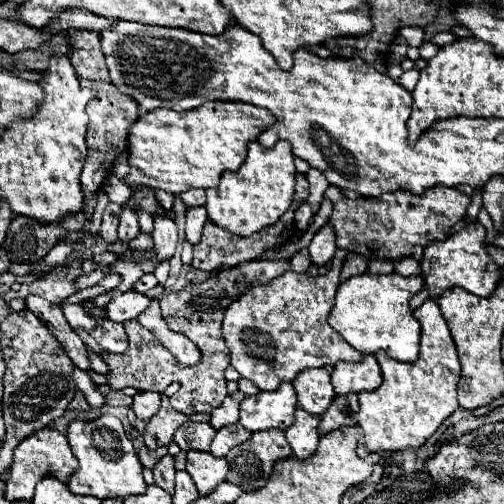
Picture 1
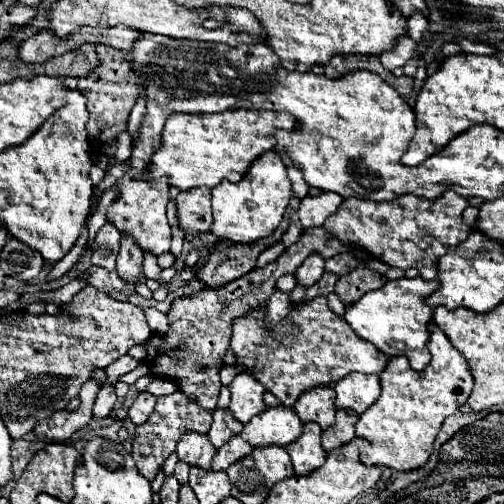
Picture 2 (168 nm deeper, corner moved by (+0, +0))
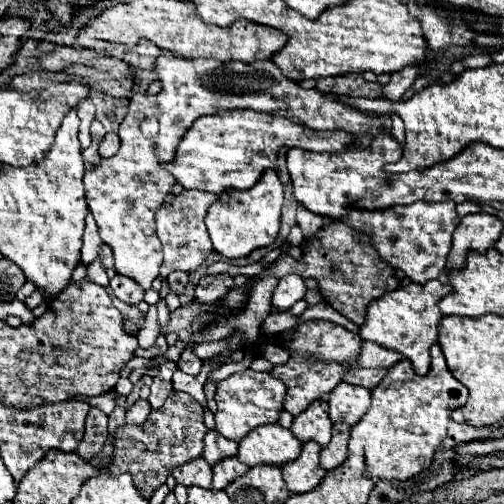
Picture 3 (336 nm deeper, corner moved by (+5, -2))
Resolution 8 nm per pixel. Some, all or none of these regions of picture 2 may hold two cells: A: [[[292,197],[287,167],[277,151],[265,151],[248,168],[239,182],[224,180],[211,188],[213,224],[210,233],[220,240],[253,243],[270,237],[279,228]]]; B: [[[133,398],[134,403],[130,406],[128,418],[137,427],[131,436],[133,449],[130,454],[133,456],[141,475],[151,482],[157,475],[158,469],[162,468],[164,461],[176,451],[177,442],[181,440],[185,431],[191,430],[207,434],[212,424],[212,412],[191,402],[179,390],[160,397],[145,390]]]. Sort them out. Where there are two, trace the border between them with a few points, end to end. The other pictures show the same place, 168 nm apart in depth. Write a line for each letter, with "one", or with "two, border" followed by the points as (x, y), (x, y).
A: one
B: two, border (156, 397), (152, 412), (143, 422), (136, 425)

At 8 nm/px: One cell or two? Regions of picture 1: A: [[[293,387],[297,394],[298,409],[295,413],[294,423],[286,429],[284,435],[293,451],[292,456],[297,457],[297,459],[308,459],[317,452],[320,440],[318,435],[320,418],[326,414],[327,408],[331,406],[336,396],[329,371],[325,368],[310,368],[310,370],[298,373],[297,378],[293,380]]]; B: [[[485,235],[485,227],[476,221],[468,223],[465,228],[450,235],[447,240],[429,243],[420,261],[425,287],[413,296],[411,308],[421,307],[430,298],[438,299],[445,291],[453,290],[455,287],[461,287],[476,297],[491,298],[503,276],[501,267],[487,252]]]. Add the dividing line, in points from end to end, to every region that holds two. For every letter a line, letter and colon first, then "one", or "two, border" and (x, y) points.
A: two, border (298, 407), (300, 406), (308, 413), (316, 414), (320, 417)
B: one

